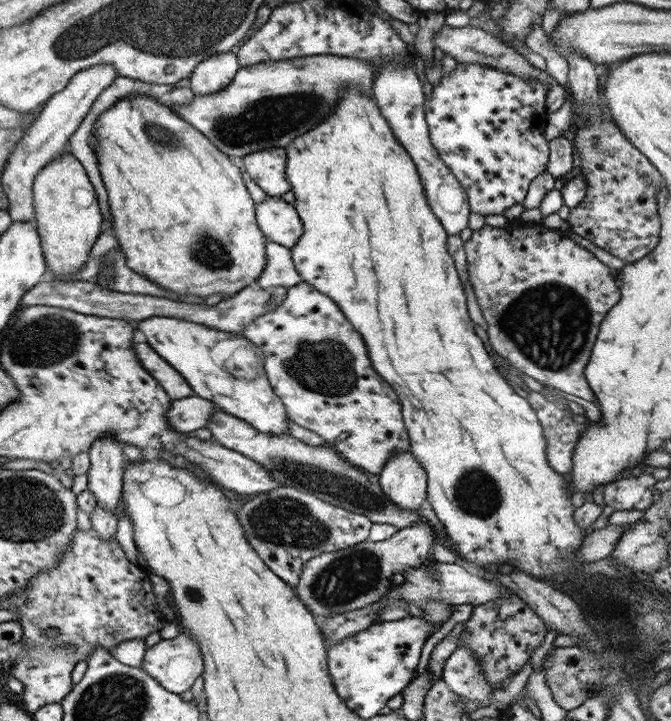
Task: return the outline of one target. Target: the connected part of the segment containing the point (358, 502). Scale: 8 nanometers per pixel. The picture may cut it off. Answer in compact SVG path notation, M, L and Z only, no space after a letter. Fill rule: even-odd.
M220 409L214 410L204 428L211 433L211 441L263 466L279 486L293 487L301 492L312 494L319 500L366 516L375 524L390 524L400 529L407 528L415 522L423 522L423 520L428 522L416 510L401 509L393 504L393 501L389 501L377 481L370 482L362 470L347 463L331 446L305 445L289 435L266 436L254 430L243 420L238 420Z

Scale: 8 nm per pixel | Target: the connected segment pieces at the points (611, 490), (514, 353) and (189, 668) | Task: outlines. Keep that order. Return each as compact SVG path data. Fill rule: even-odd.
M634 471L629 478L619 478L603 488L603 502L616 510L645 510L653 500L652 474Z
M515 219L502 228L483 225L479 230L473 230L470 238L463 242L463 250L468 282L487 323L487 342L492 350L507 359L517 372L530 376L541 385L595 403L593 392L583 378L583 369L599 323L609 308L619 301L614 272L578 242L561 236L559 231L541 222L522 224Z
M184 631L171 639L161 639L151 647L145 647L141 669L159 683L165 690L175 695L189 690L195 679L203 673L203 659L197 641Z

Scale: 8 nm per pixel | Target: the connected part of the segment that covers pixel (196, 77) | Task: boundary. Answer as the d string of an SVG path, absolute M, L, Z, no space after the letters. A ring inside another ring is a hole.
M231 52L203 58L191 71L189 88L194 95L215 93L229 85L237 70L237 58Z

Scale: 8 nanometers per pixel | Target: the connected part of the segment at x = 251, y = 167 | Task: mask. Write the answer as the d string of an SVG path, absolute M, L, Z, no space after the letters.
M265 148L242 157L243 170L265 195L281 198L289 190L285 180L285 148Z

